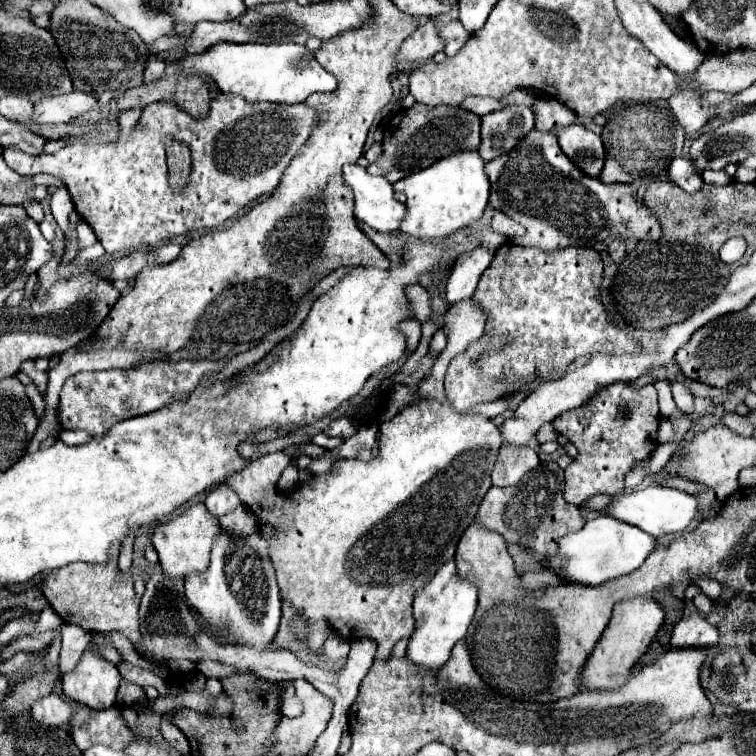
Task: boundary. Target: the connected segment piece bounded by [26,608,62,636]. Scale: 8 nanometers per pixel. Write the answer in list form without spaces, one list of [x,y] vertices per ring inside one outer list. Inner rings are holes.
[[[42,610],[42,614],[40,614],[40,622],[34,626],[34,630],[30,630],[26,636],[34,636],[34,634],[42,634],[42,632],[48,632],[48,630],[54,630],[54,628],[58,628],[60,624],[62,624],[62,620],[56,616],[56,620],[54,620],[54,610]]]

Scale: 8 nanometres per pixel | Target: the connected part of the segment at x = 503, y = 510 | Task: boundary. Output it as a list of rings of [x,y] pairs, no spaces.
[[[546,462],[546,464],[538,464],[532,472],[528,472],[526,476],[522,476],[522,480],[516,484],[516,486],[508,486],[508,488],[496,488],[492,486],[482,504],[480,504],[480,510],[478,510],[478,518],[482,520],[482,524],[488,528],[488,530],[494,530],[494,532],[500,532],[504,536],[506,542],[514,542],[514,544],[520,544],[536,554],[542,554],[544,558],[556,554],[556,542],[568,534],[568,532],[576,532],[584,526],[584,510],[578,508],[578,506],[572,506],[568,502],[564,502],[562,498],[562,492],[564,492],[564,470],[556,464],[556,462]]]

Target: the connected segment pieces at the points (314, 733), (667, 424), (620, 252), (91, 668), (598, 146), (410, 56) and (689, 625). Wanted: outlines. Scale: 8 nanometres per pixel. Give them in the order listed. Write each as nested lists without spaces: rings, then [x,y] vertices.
[[[303,680],[295,682],[295,685],[304,685],[304,696],[301,687],[297,686],[296,695],[302,696],[304,702],[304,714],[298,718],[282,718],[282,722],[276,728],[278,742],[272,746],[272,752],[276,754],[292,754],[292,752],[304,752],[308,754],[316,738],[324,732],[328,720],[332,718],[334,704],[328,700],[328,696],[314,690],[313,686]]]
[[[668,418],[660,420],[660,428],[658,428],[658,442],[666,444],[666,442],[674,442],[674,428],[672,422]]]
[[[612,240],[610,246],[608,246],[608,252],[610,252],[610,258],[614,262],[622,262],[626,256],[626,242],[622,240]]]
[[[86,650],[72,672],[62,674],[62,692],[68,700],[92,710],[108,710],[116,704],[116,692],[122,676],[116,666],[102,656]]]
[[[572,124],[572,126],[566,126],[562,130],[558,130],[558,144],[562,148],[562,152],[570,158],[570,162],[582,170],[586,176],[590,178],[596,178],[604,166],[604,146],[602,146],[602,140],[598,134],[586,130],[582,124]]]
[[[428,20],[414,34],[410,34],[410,38],[406,38],[406,42],[400,48],[398,58],[410,60],[414,64],[422,64],[430,60],[436,52],[442,52],[444,46],[446,46],[446,40],[440,36],[434,22]]]
[[[694,614],[676,624],[670,644],[672,648],[712,648],[718,644],[718,630],[704,616]]]

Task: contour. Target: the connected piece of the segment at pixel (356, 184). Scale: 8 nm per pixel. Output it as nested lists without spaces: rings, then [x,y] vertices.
[[[358,164],[344,166],[344,182],[354,192],[354,216],[378,232],[396,232],[406,210],[394,198],[392,184],[370,176]]]

